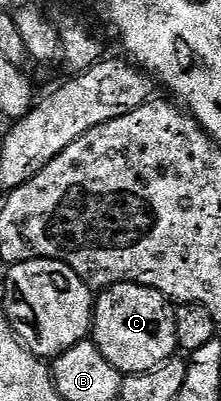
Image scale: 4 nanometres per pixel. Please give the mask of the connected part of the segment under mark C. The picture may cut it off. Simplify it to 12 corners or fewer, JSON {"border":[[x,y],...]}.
{"border":[[104,287],[91,341],[122,376],[178,353],[174,303]]}

